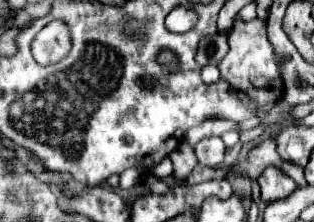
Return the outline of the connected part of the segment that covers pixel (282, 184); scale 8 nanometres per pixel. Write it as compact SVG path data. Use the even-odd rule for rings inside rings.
M275 165L265 167L265 171L257 179L257 183L261 187L261 199L265 203L275 201L275 199L283 199L285 195L289 195L297 187L297 183L291 177L287 177L281 167L275 167Z

